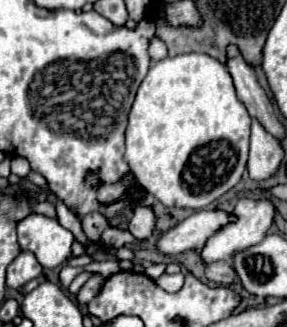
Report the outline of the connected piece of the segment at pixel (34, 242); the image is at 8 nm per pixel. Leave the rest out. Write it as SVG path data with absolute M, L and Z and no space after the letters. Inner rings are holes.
M30 214L18 224L18 242L22 250L34 252L44 268L56 268L72 256L74 236L58 220Z

